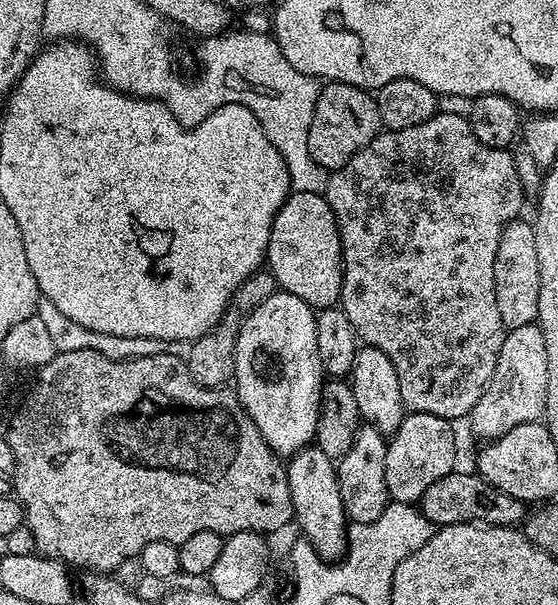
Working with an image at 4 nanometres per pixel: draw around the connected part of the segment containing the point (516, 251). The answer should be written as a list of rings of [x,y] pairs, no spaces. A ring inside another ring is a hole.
[[[525,219],[512,221],[499,239],[499,251],[495,254],[495,303],[499,303],[499,319],[503,319],[506,330],[534,324],[539,311],[539,258],[535,251],[535,231]]]

